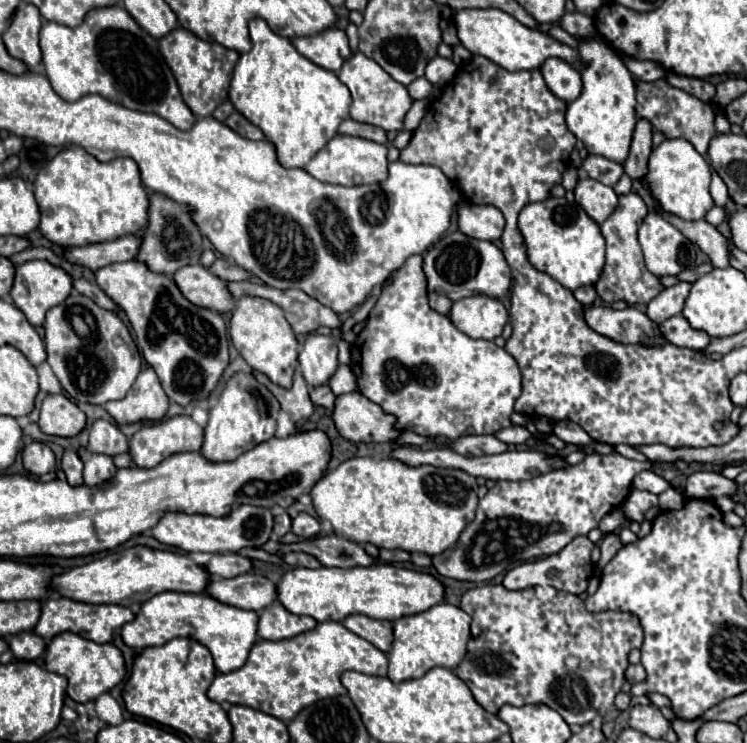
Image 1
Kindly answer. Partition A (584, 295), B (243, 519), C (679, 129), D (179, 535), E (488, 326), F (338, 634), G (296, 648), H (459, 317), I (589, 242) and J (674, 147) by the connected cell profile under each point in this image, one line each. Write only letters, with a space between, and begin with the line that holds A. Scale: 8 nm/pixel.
A
B D
C
E H
F G
I
J

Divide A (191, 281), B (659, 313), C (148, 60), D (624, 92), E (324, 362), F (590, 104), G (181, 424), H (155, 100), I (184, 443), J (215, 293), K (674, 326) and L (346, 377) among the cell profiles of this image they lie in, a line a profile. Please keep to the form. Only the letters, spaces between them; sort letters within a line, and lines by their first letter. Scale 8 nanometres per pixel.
A J
B
C H
D F
E
G I
K
L

